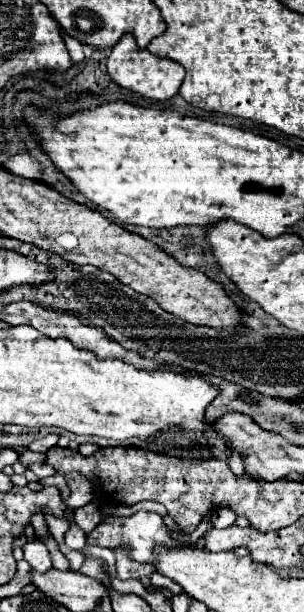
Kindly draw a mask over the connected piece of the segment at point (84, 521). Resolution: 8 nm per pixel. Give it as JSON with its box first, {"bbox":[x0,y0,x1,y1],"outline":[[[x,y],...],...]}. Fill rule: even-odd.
{"bbox":[74,503,101,535],"outline":[[[92,503],[74,510],[75,522],[88,535],[100,522],[101,514],[98,507]]]}

